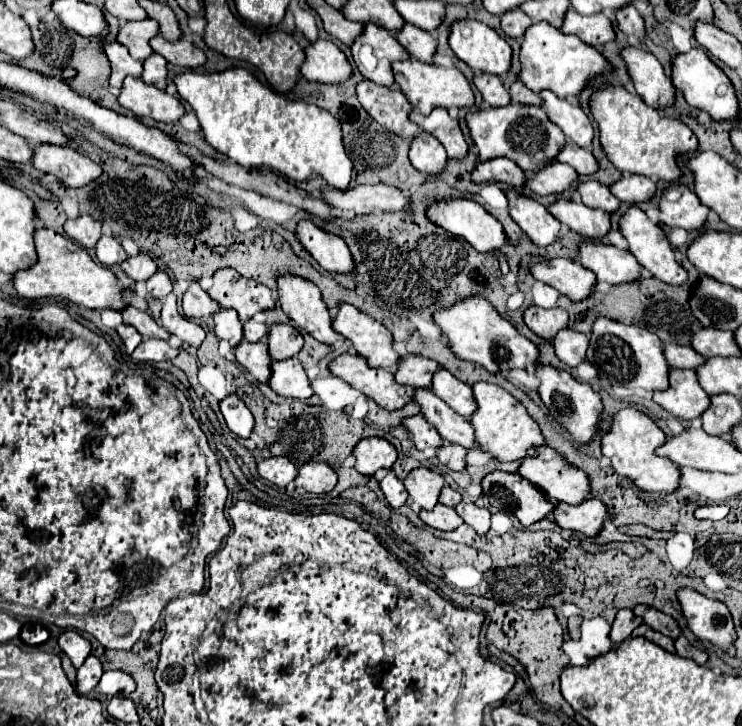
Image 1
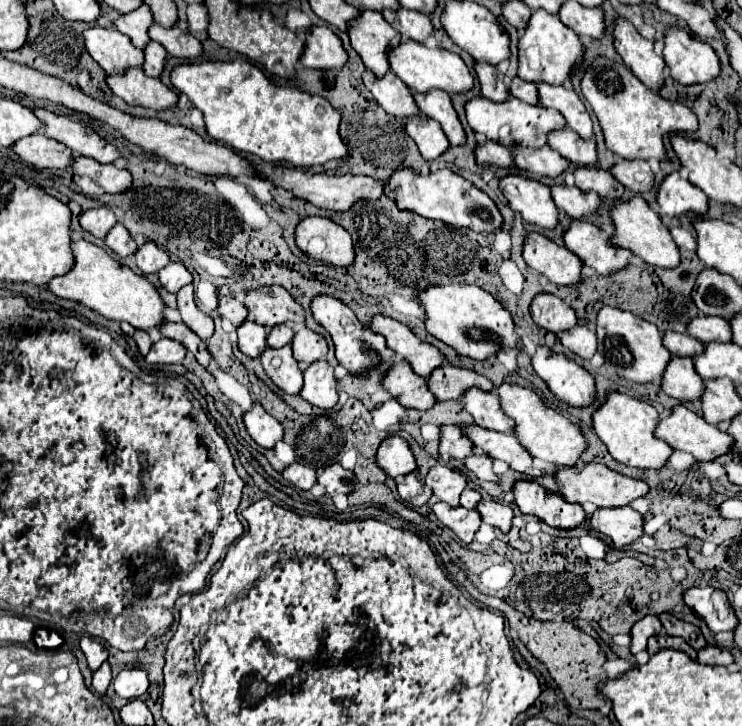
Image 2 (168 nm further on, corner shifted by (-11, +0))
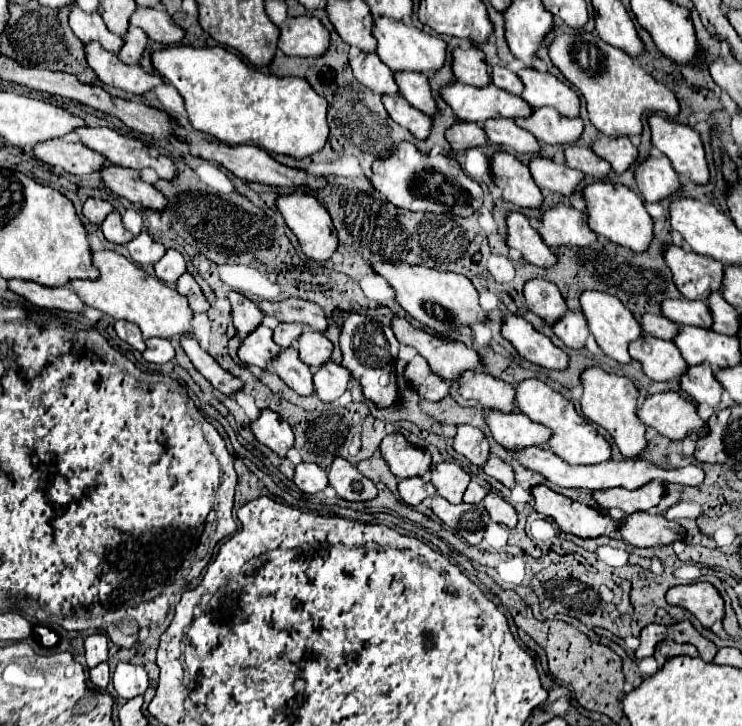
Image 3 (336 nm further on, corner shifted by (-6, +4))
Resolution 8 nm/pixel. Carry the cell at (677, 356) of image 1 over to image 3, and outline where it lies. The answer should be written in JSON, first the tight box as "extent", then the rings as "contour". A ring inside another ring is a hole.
{"extent":[638,314,678,340],"contour":[[[642,314],[638,322],[646,334],[652,334],[662,340],[674,340],[678,332],[678,324],[670,322],[666,316],[660,316],[660,314]]]}

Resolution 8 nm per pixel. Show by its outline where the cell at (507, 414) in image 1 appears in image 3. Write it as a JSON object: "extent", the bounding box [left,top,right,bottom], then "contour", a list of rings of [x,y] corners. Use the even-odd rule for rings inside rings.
{"extent":[516,378,612,464],"contour":[[[530,378],[516,386],[516,408],[522,414],[526,414],[530,420],[550,426],[552,440],[550,440],[548,448],[554,450],[554,454],[558,454],[562,460],[566,460],[570,464],[600,464],[600,462],[610,460],[612,448],[606,442],[606,438],[602,434],[598,434],[594,424],[590,424],[586,418],[578,416],[574,404],[570,400],[566,400],[560,392],[552,390],[542,380]]]}

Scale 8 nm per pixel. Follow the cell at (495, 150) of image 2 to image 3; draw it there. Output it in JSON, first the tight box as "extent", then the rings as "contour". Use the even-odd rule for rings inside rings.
{"extent":[446,120,488,150],"contour":[[[456,120],[446,130],[446,140],[450,142],[450,146],[454,150],[468,150],[468,148],[484,146],[488,142],[482,126],[478,126],[474,122],[460,122],[460,120]]]}

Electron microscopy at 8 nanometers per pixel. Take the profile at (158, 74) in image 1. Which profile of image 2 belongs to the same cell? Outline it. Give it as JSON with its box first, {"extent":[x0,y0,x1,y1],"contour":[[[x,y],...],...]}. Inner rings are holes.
{"extent":[143,42,167,78],"contour":[[[149,42],[147,50],[145,50],[143,72],[147,76],[159,78],[163,74],[163,68],[165,68],[165,58],[167,58],[167,50],[163,46],[159,46],[157,42]]]}

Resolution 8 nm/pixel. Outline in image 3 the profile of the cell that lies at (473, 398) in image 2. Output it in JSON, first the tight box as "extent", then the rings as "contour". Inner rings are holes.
{"extent":[486,410,552,450],"contour":[[[498,410],[486,412],[486,422],[492,436],[506,450],[524,450],[528,446],[546,446],[552,438],[550,428],[532,422],[526,414],[502,414]]]}

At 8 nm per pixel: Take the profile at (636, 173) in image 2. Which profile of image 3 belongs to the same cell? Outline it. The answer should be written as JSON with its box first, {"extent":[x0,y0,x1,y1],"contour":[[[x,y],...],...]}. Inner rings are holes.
{"extent":[590,136,638,174],"contour":[[[600,136],[596,142],[592,142],[590,148],[600,158],[608,160],[612,170],[618,172],[618,174],[622,174],[626,168],[630,168],[636,162],[636,158],[638,158],[638,150],[630,142],[628,136],[616,136],[616,138]]]}

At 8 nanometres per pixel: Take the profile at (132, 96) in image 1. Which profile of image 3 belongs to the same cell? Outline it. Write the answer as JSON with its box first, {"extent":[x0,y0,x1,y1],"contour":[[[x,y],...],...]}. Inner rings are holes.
{"extent":[84,42,162,94],"contour":[[[88,42],[84,46],[84,52],[86,52],[88,66],[108,86],[116,86],[116,88],[132,92],[132,94],[144,94],[144,92],[152,90],[154,86],[162,84],[160,76],[144,72],[138,64],[130,66],[130,64],[118,62],[116,54],[104,50],[98,42]]]}

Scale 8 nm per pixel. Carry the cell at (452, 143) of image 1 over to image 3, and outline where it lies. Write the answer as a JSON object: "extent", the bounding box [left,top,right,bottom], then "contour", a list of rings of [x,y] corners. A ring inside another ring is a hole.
{"extent":[396,72,436,114],"contour":[[[396,72],[396,84],[400,88],[400,96],[404,96],[414,108],[422,110],[424,114],[436,114],[436,102],[432,98],[432,90],[428,78],[420,72]]]}

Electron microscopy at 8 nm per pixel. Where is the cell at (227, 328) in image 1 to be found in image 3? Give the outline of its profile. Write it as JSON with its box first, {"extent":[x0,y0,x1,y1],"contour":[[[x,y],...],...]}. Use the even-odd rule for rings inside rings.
{"extent":[238,326,280,370],"contour":[[[258,326],[254,334],[246,336],[238,350],[238,358],[246,364],[254,364],[262,370],[268,368],[268,364],[280,354],[280,346],[272,340],[272,330],[266,326]]]}

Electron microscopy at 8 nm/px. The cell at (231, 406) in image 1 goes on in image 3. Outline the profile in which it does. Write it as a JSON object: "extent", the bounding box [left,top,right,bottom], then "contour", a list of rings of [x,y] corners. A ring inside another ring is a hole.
{"extent":[252,410,294,456],"contour":[[[262,410],[260,418],[252,424],[254,436],[274,450],[278,456],[286,456],[288,448],[294,446],[294,434],[288,422],[280,420],[280,416],[272,410]]]}

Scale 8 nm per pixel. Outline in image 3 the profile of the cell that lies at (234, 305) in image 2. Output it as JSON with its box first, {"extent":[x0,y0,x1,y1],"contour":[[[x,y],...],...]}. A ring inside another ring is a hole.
{"extent":[228,292,264,338],"contour":[[[230,292],[228,300],[232,302],[232,318],[234,318],[234,326],[238,330],[238,334],[244,338],[250,332],[254,332],[264,318],[264,312],[244,294],[240,292]]]}

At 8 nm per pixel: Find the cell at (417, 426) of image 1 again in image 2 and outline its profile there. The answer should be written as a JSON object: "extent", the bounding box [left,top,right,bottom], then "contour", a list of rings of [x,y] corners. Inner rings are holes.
{"extent":[439,426,473,460],"contour":[[[441,426],[441,442],[439,442],[439,454],[441,458],[457,458],[463,460],[469,454],[473,454],[471,442],[459,434],[457,426]]]}

